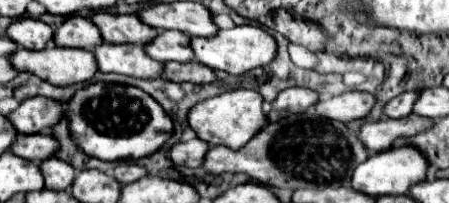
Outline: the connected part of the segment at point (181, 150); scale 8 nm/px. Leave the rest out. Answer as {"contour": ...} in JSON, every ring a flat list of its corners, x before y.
{"contour":[[200,139,190,141,178,141,170,147,168,155,174,165,186,165,186,167,200,167,204,161,204,155,208,151,208,145]]}

